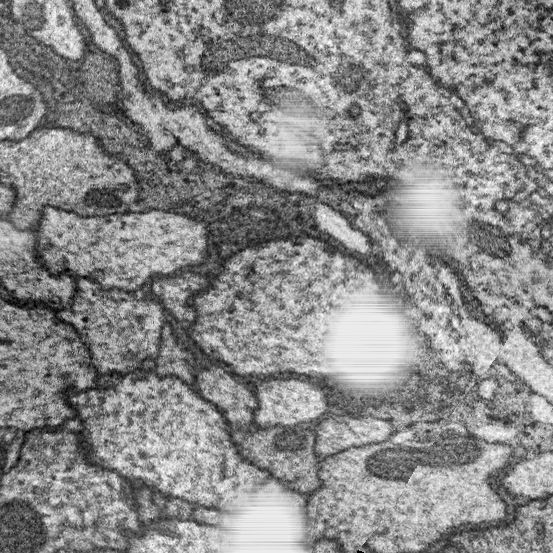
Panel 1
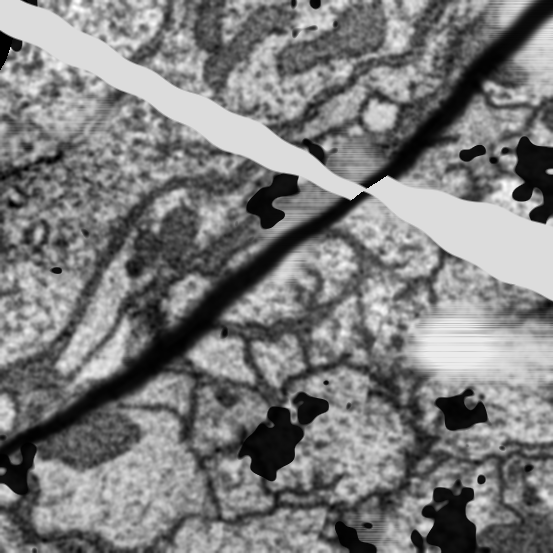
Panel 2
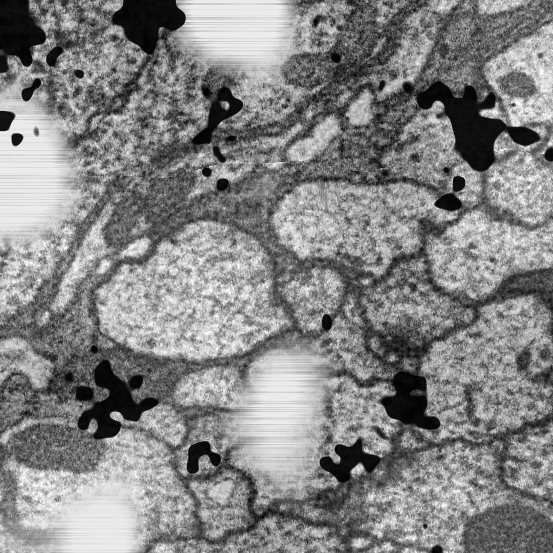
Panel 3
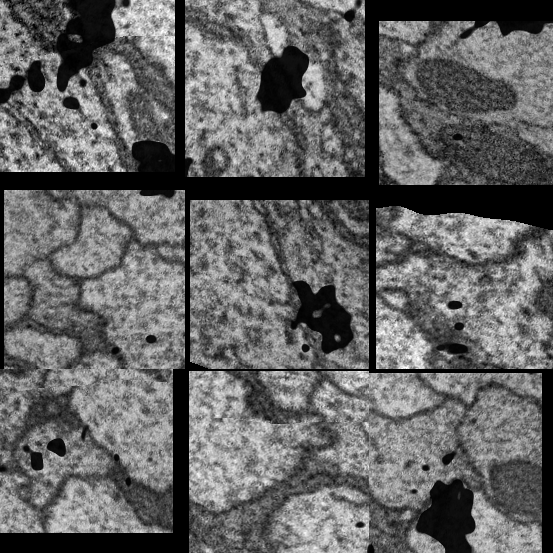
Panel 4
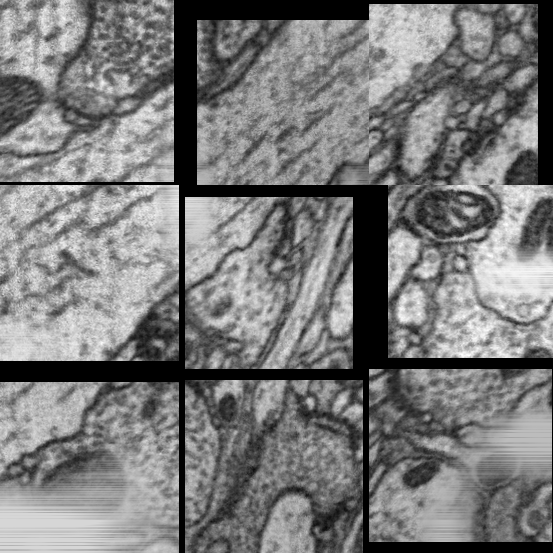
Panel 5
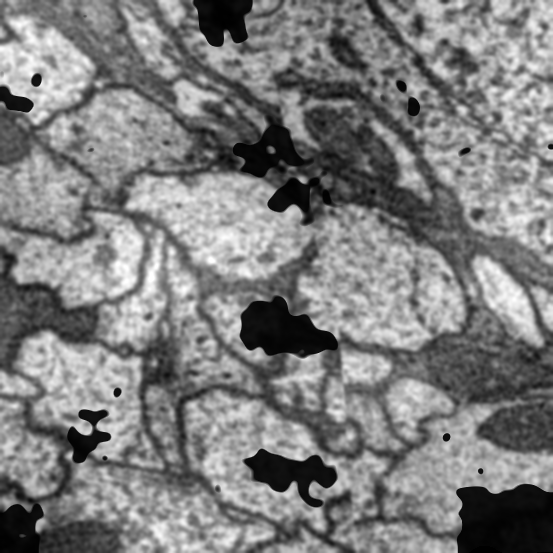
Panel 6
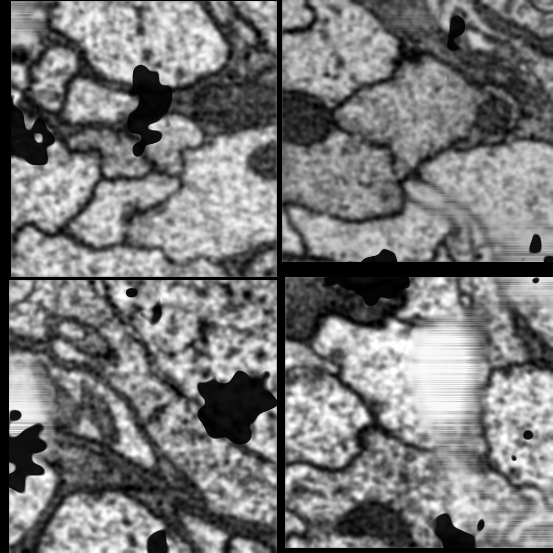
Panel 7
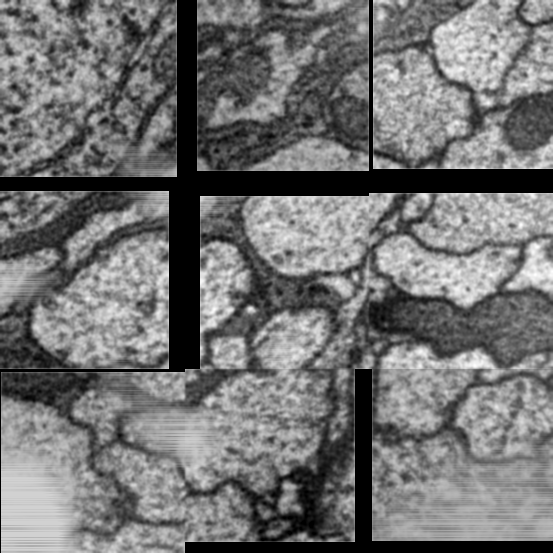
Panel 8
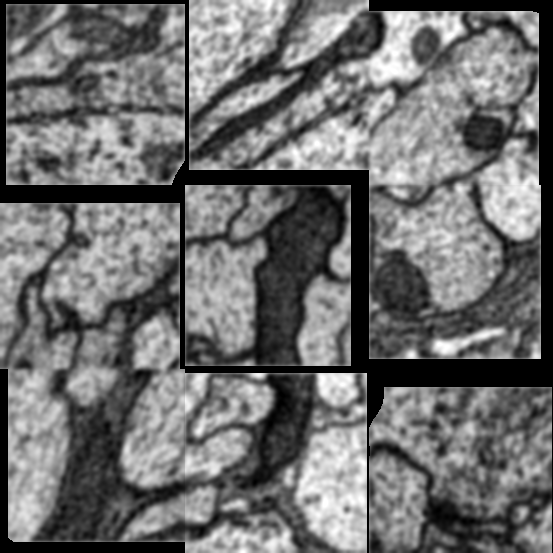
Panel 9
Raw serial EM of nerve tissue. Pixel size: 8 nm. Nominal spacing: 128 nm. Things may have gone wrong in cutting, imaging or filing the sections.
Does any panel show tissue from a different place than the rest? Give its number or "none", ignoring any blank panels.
5

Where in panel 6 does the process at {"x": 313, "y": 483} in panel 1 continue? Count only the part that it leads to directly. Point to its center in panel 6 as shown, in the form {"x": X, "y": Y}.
{"x": 369, "y": 416}

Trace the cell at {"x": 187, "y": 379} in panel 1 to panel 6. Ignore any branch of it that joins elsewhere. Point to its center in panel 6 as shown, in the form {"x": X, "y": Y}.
{"x": 192, "y": 359}

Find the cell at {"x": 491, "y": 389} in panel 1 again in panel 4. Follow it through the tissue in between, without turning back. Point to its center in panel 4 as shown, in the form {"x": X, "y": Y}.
{"x": 409, "y": 165}

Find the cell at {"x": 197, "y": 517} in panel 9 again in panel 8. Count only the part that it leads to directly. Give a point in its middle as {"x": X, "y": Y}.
{"x": 230, "y": 357}

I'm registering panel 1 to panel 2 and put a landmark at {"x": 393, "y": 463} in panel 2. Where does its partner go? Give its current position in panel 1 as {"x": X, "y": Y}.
{"x": 127, "y": 439}

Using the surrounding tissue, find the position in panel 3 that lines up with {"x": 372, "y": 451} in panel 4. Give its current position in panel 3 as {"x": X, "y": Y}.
{"x": 413, "y": 133}

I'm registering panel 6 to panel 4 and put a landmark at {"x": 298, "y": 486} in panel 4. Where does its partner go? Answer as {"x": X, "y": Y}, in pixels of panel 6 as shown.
{"x": 273, "y": 268}

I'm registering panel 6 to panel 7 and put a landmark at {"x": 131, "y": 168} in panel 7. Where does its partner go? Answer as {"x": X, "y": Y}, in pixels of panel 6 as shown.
{"x": 399, "y": 433}

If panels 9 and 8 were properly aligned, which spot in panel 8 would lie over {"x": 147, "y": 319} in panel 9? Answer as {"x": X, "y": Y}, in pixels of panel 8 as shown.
{"x": 181, "y": 395}

